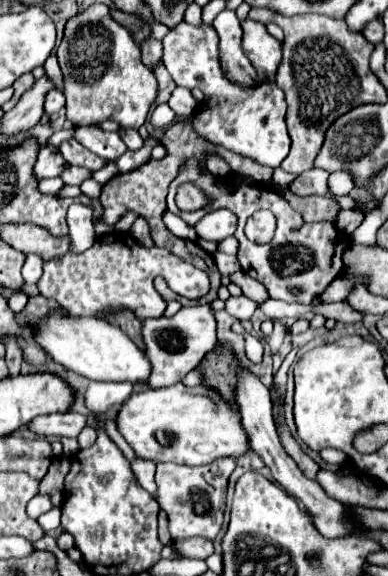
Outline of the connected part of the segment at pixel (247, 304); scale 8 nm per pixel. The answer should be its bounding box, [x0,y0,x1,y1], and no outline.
[226,295,258,321]

